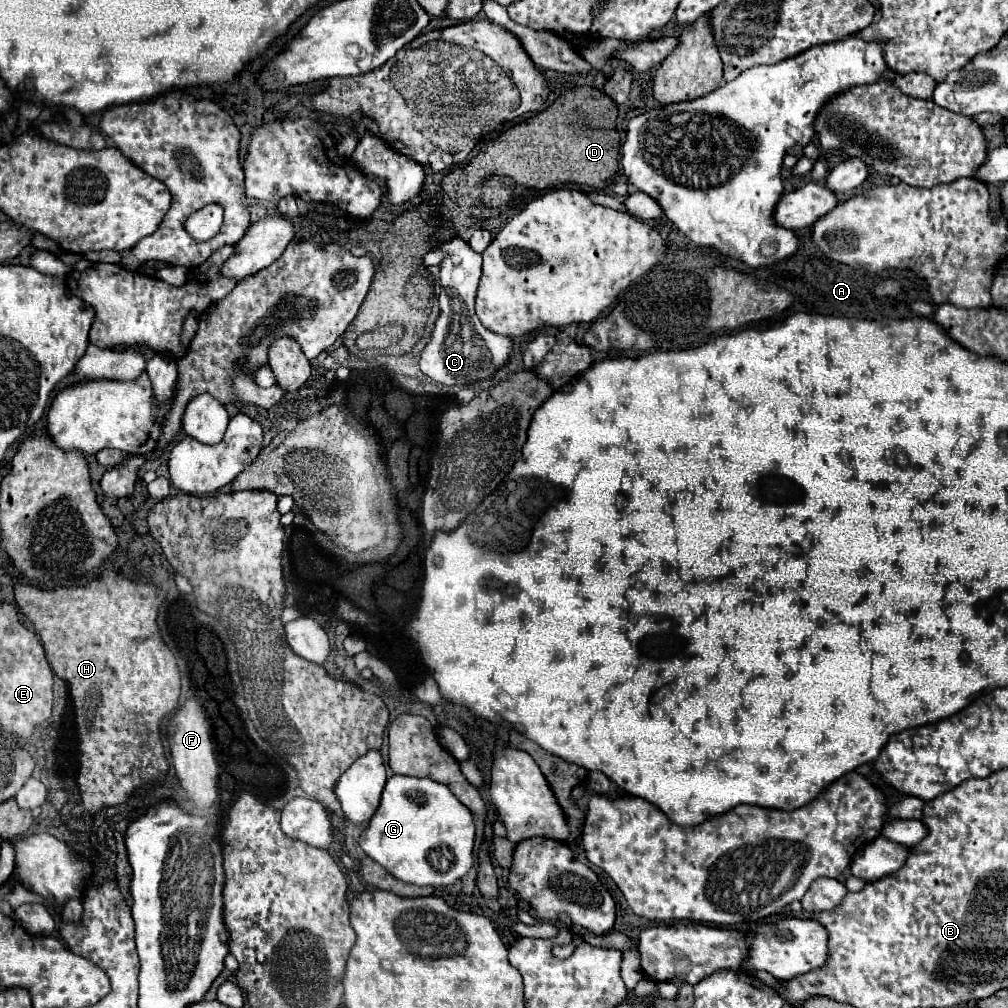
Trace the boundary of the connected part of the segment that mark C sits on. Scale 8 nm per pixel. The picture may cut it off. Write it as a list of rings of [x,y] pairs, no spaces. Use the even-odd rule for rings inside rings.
[[[453,238],[439,246],[447,258],[441,262],[441,314],[435,322],[431,340],[421,352],[421,372],[443,386],[473,386],[475,382],[489,380],[499,368],[503,368],[511,354],[513,342],[509,336],[487,330],[475,314],[475,294],[481,276],[481,256],[469,248],[461,238]]]

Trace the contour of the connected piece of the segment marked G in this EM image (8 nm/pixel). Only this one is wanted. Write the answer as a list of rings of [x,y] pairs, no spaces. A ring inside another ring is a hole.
[[[393,774],[383,788],[381,804],[373,814],[373,820],[369,820],[367,828],[359,838],[359,846],[391,876],[417,886],[443,888],[463,878],[473,866],[473,840],[475,840],[473,814],[451,794],[451,790],[445,784],[433,782],[429,778]]]

